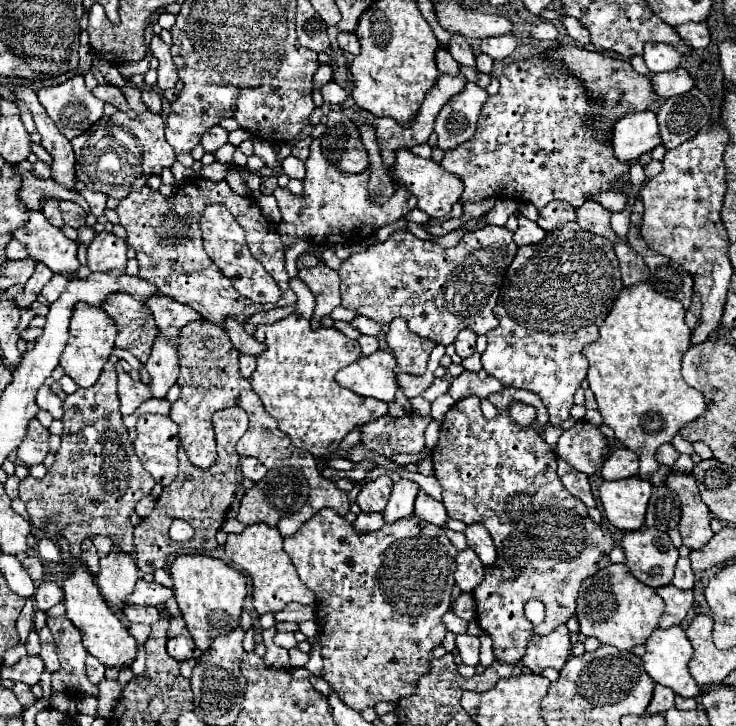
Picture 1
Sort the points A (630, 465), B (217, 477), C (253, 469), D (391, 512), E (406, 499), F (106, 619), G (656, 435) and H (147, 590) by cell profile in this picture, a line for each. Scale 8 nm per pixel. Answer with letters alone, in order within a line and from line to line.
A
B
C
D E
F
G
H

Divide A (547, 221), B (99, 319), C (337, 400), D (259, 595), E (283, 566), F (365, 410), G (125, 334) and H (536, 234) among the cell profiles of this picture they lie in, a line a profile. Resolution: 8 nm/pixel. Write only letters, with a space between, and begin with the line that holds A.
A
B
C F
D E
G
H

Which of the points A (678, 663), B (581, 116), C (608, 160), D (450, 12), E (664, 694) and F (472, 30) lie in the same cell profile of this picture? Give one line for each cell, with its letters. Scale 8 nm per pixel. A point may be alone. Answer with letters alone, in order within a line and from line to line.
A
B C
D F
E

